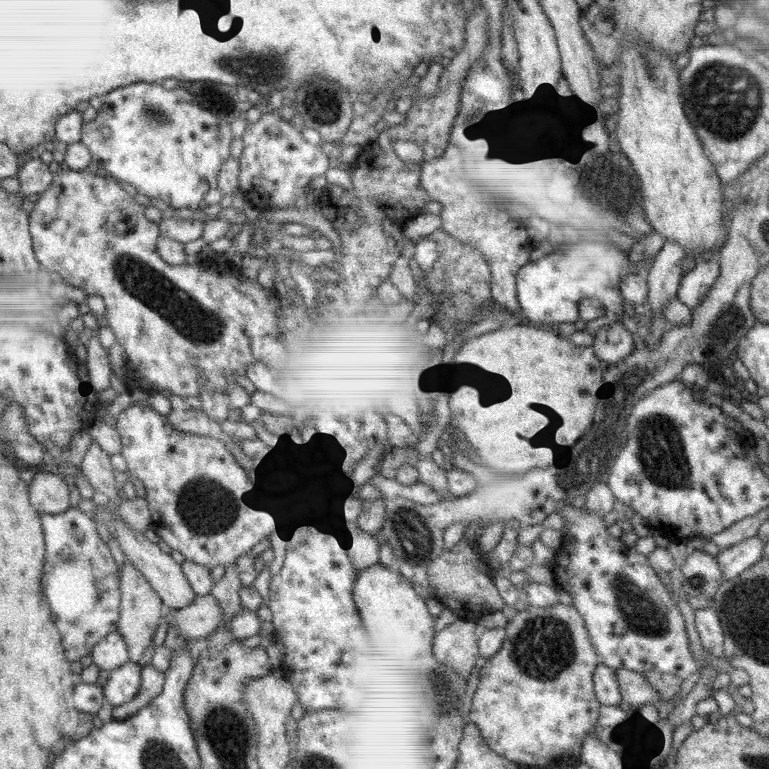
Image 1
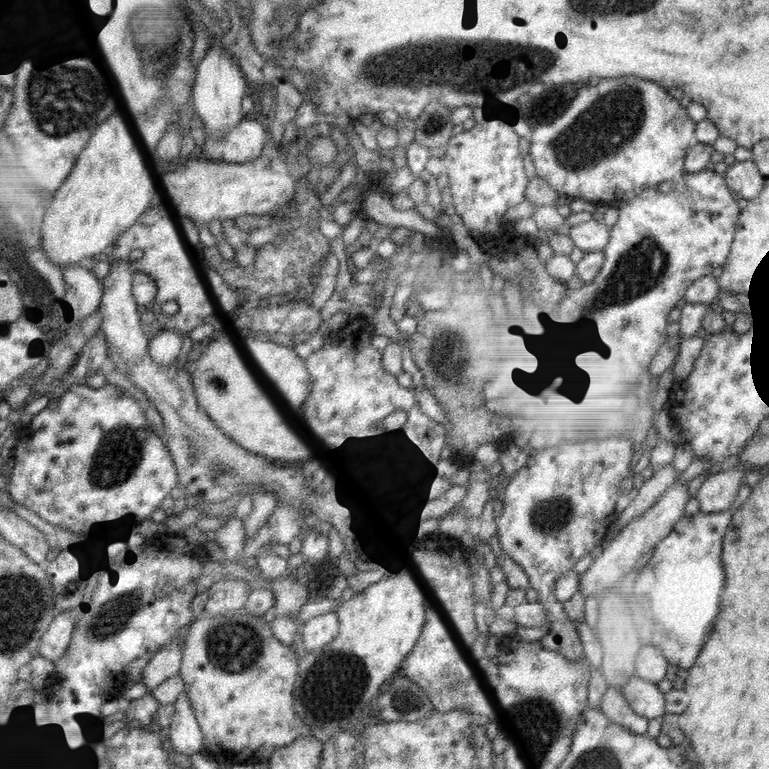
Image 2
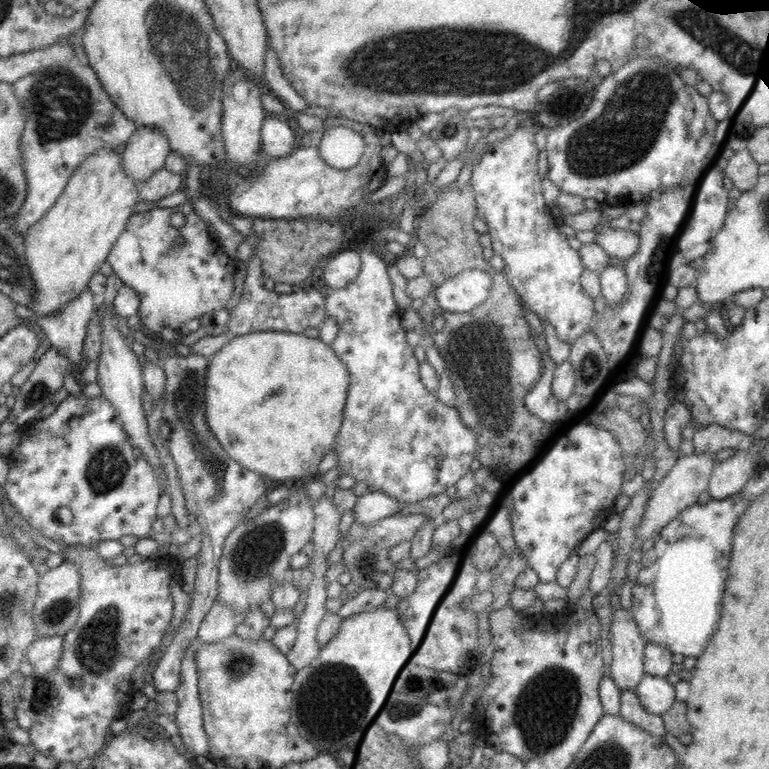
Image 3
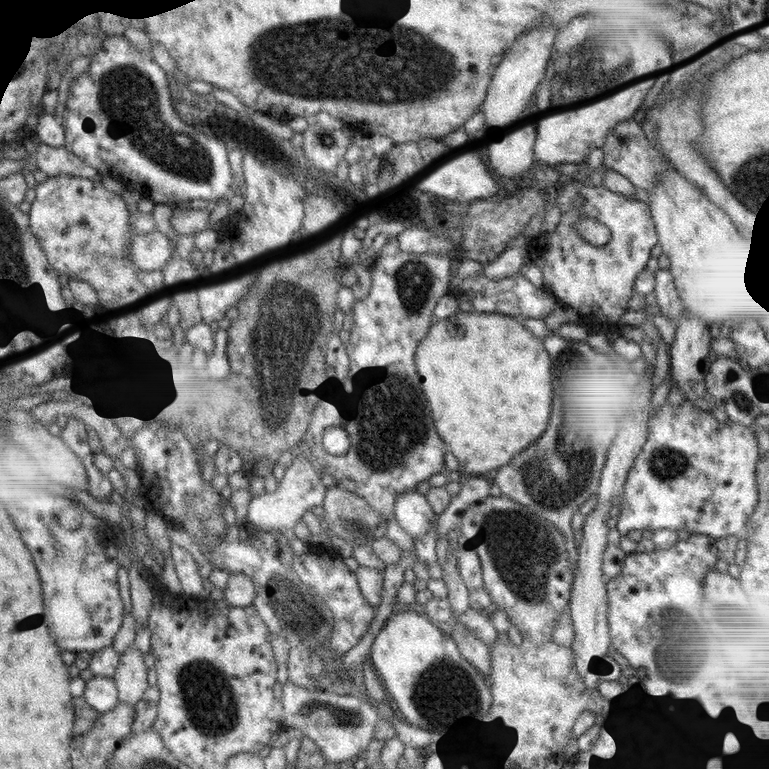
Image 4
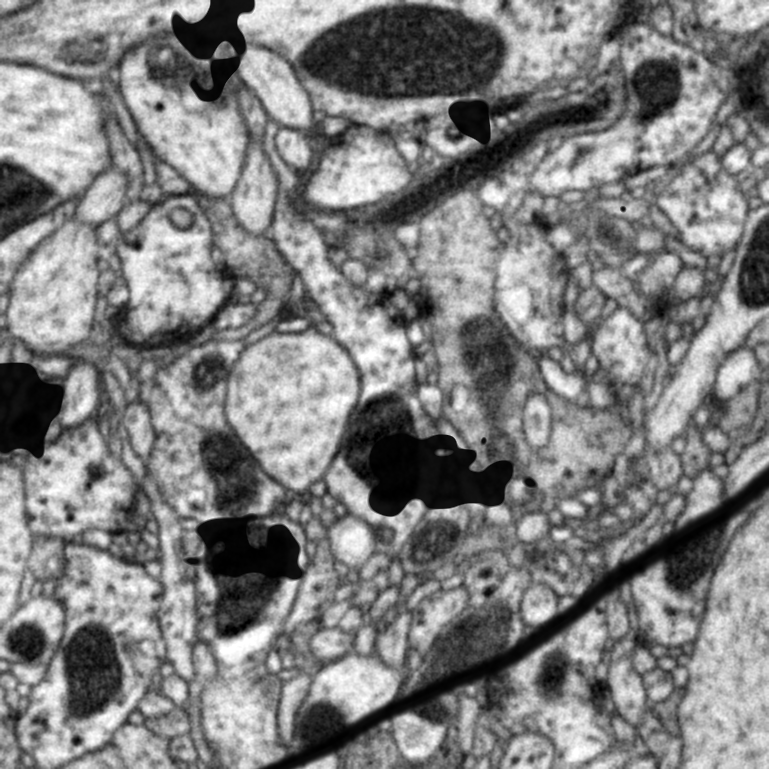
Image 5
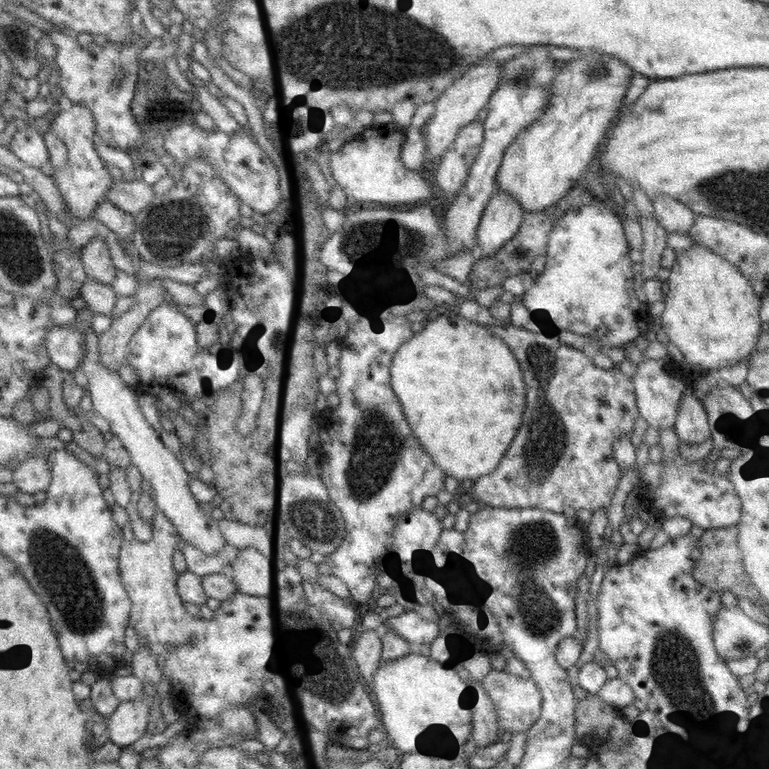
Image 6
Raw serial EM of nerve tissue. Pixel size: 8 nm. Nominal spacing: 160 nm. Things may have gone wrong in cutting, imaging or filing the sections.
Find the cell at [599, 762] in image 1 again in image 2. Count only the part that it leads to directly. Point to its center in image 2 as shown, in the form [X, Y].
[184, 735]

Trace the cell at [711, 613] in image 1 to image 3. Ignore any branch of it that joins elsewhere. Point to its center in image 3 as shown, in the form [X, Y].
[44, 653]

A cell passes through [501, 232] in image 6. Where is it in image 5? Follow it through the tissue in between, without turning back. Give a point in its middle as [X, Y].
[253, 202]

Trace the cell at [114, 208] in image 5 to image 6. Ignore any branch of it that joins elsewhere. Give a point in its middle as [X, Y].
[674, 216]

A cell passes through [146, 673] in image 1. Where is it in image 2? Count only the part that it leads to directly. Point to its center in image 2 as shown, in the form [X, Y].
[615, 708]

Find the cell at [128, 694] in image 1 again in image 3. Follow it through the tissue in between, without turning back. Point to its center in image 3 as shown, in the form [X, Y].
[656, 694]

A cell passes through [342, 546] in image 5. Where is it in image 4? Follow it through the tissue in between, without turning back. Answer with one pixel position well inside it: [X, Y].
[413, 515]

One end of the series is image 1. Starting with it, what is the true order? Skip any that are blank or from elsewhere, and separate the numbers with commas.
1, 2, 3, 4, 5, 6

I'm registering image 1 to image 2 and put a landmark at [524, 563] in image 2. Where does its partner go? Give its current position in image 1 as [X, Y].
[230, 555]

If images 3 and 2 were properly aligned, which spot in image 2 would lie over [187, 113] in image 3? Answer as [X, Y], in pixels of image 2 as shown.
[167, 121]

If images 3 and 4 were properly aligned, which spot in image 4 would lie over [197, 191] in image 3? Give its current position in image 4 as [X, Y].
[568, 174]

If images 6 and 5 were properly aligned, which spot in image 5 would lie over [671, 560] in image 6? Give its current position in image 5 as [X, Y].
[96, 565]

